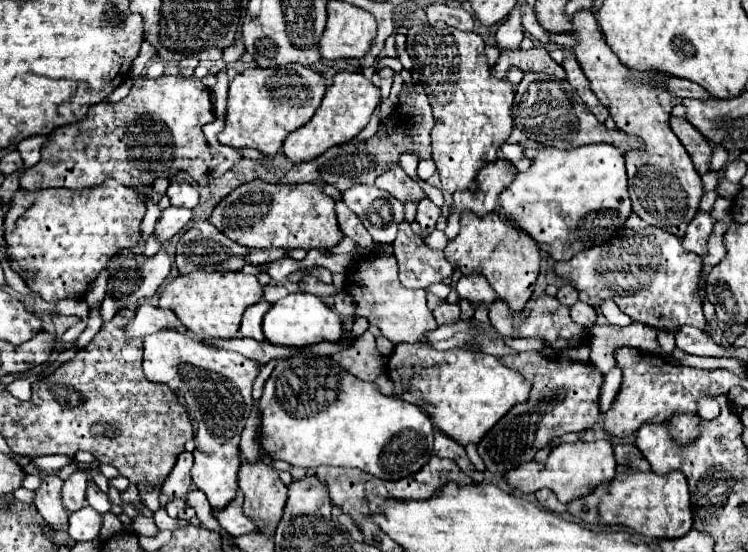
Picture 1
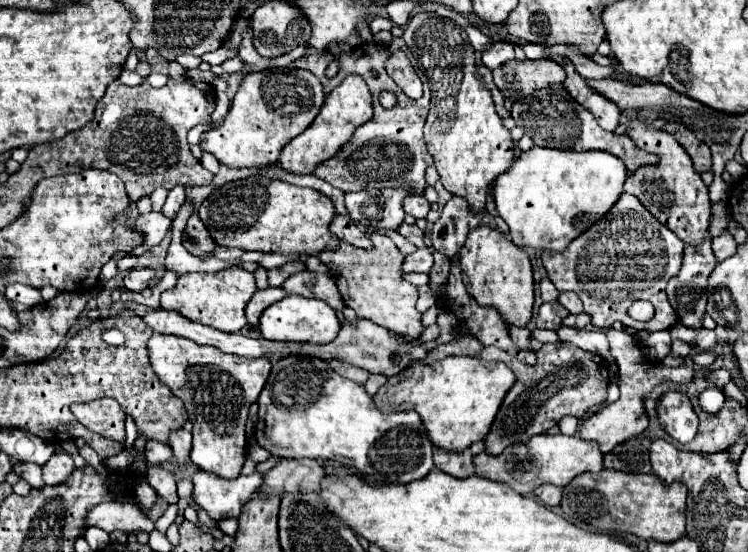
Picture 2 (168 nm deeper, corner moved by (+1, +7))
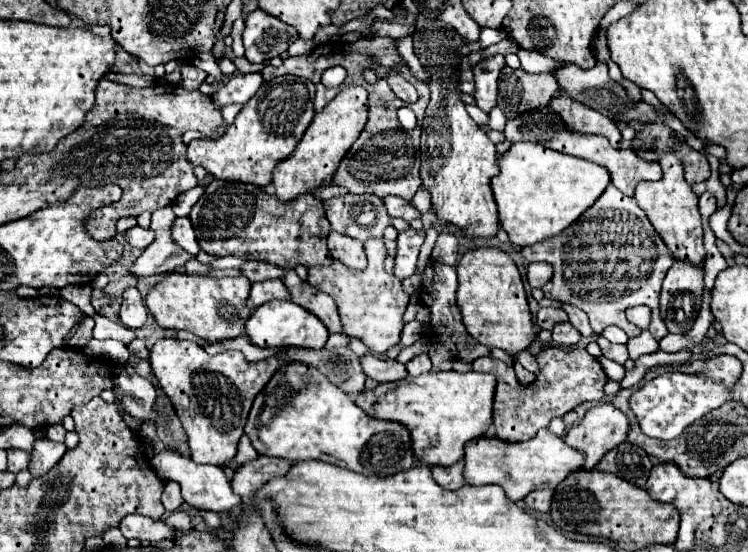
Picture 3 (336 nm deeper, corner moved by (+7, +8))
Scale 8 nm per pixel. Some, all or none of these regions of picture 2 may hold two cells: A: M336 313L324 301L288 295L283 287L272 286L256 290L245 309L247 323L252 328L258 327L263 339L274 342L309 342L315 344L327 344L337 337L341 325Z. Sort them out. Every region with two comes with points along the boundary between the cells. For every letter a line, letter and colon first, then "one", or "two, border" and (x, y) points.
A: two, border (287, 296), (273, 302), (260, 315), (257, 326)

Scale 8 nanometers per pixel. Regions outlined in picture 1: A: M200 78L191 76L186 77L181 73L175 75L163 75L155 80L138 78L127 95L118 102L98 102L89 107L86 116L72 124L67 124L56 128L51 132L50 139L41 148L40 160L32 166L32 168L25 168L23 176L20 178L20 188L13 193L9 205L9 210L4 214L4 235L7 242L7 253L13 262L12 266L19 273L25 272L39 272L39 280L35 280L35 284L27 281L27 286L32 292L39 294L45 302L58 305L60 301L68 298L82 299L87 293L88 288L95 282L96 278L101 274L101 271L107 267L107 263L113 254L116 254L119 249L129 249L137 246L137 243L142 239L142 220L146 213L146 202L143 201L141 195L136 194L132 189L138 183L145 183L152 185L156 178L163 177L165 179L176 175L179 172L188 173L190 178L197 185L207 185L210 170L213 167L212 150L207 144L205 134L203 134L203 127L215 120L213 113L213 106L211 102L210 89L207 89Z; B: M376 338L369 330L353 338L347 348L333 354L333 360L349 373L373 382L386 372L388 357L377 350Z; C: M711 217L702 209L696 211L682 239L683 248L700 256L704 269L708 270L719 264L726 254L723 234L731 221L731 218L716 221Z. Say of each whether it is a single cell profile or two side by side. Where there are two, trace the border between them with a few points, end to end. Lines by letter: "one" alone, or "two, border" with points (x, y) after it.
A: two, border (131, 187), (111, 177), (83, 191), (72, 191), (57, 186), (20, 188)
B: one
C: two, border (715, 220), (712, 231), (707, 238), (706, 251), (701, 257)

